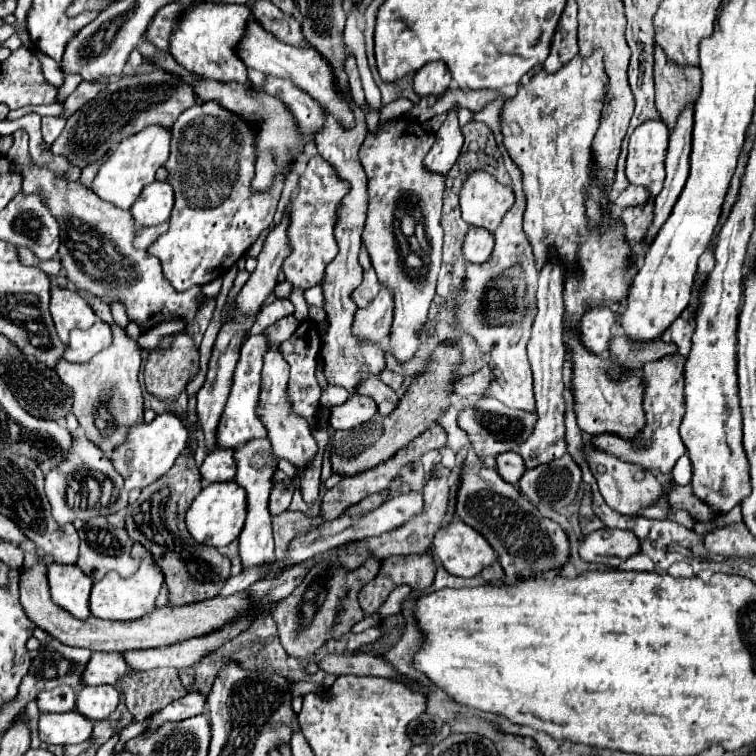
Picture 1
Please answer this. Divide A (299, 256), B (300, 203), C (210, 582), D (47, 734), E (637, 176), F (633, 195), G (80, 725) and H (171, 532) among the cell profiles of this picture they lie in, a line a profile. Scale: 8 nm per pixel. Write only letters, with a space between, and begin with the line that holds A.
A B
C H
D G
E
F

